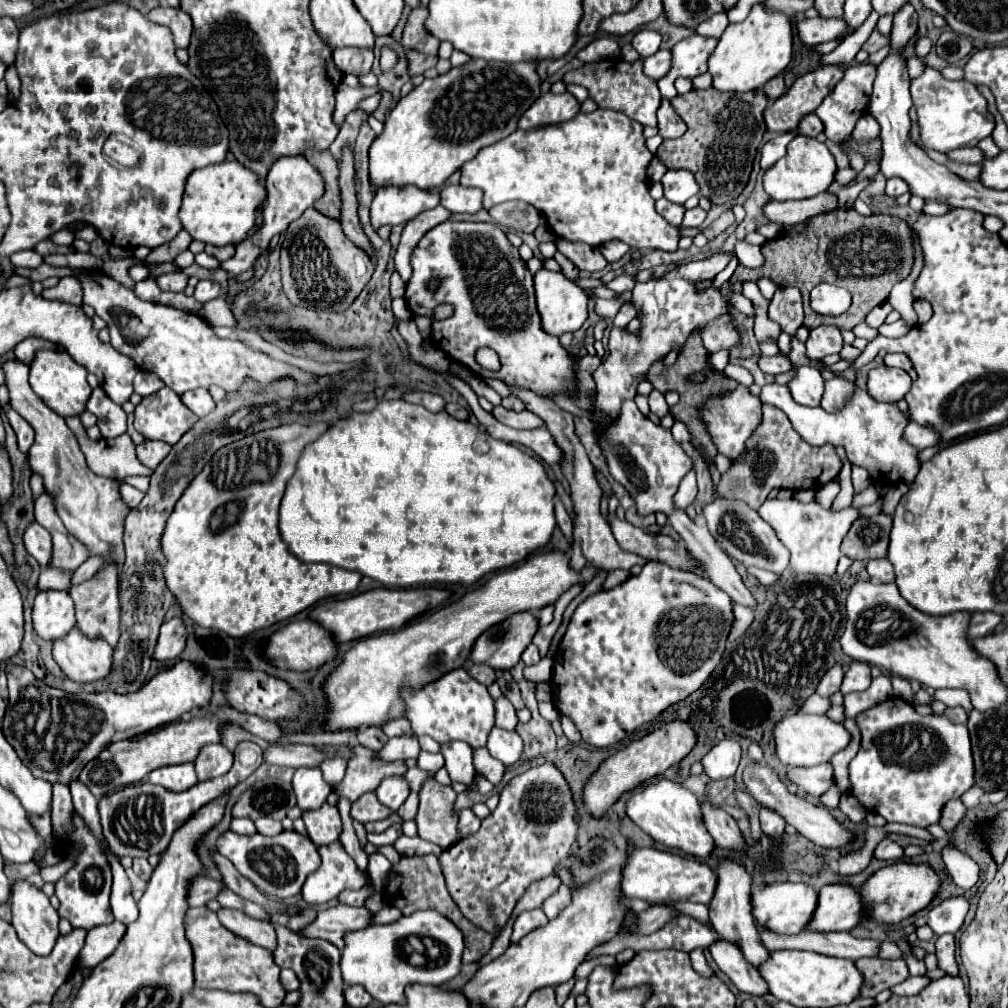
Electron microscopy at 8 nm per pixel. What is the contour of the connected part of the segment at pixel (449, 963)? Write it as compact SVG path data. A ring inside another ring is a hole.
M414 911L390 925L370 925L366 929L346 933L340 969L346 985L362 985L382 1005L402 1003L404 987L410 983L438 987L454 979L462 969L462 953L462 931L448 917L434 911ZM410 955L420 957L418 965L408 961Z

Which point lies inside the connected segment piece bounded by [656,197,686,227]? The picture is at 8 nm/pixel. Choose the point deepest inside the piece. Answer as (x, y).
(674, 214)

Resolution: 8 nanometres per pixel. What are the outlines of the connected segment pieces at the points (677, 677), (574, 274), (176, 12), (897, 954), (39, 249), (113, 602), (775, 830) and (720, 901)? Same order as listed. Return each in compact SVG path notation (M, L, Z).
M650 561L642 567L640 575L632 575L628 577L624 583L620 583L618 587L612 589L602 589L596 595L588 597L586 601L582 601L568 625L568 631L564 635L564 639L560 641L560 649L558 649L558 659L554 657L556 665L562 665L560 669L554 669L552 673L552 691L554 691L554 701L560 713L566 713L574 725L578 727L578 731L582 733L582 741L592 745L592 747L610 747L616 745L618 741L622 741L626 735L630 735L634 729L638 729L640 725L656 719L664 709L668 709L670 705L684 701L690 693L694 693L696 689L700 689L700 685L712 675L712 671L716 669L716 665L722 659L724 647L726 647L726 639L728 633L732 629L734 623L734 611L732 611L732 599L720 589L716 587L710 579L706 577L696 577L696 575L686 575L686 571L680 569L672 569L666 563L658 563L658 561Z
M556 251L556 255L554 255L554 259L556 259L556 263L562 267L562 273L568 277L568 279L578 279L578 267L568 259L568 257L564 257L560 251Z
M156 7L148 13L148 19L158 25L170 27L176 47L184 47L184 49L188 47L192 35L192 21L188 13L174 7Z
M884 941L882 945L884 945L884 947L882 947L882 951L878 953L878 957L882 957L882 959L904 959L902 949L900 949L894 941Z
M44 239L44 241L40 241L40 243L34 247L34 251L36 251L38 255L42 255L42 257L48 257L48 255L54 255L54 253L68 253L68 251L72 251L72 249L70 249L70 247L54 245L54 243L50 243L50 239Z
M106 565L98 569L88 581L72 585L68 589L70 597L74 599L76 605L76 625L82 629L84 635L88 637L98 637L102 635L112 647L116 647L116 641L120 637L120 603L118 603L118 567L116 565Z
M760 809L760 825L766 835L776 837L776 835L784 833L786 821L782 821L782 817L778 817L778 813L774 813L770 809Z
M722 861L716 873L718 873L718 885L716 885L714 897L708 905L710 907L710 921L724 941L730 941L732 945L736 943L740 947L742 955L746 957L746 961L752 967L758 967L758 965L762 965L762 961L768 961L772 951L766 949L762 945L762 941L758 941L758 927L752 919L752 905L750 905L752 877L742 865L730 863L730 861Z

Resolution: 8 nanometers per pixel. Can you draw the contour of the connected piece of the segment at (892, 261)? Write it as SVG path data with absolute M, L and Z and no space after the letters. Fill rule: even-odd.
M834 209L834 211L828 211L824 215L814 217L804 233L784 233L784 237L776 237L772 241L766 241L764 243L764 257L766 257L766 261L758 269L748 269L748 267L738 265L734 275L730 277L730 283L734 285L734 283L758 281L762 277L768 277L780 287L798 287L800 293L802 293L804 313L806 313L804 327L814 329L818 325L836 325L840 329L852 329L858 323L864 323L864 319L872 311L872 307L876 307L876 305L880 305L880 303L884 303L888 299L888 293L890 293L894 283L908 277L908 273L912 269L914 251L912 251L910 227L906 225L906 221L890 217L890 215L862 217L854 209ZM818 283L830 283L830 285L836 285L836 287L846 287L852 293L852 307L840 317L828 317L828 315L814 313L810 309L808 295L810 295L812 287L816 287Z

